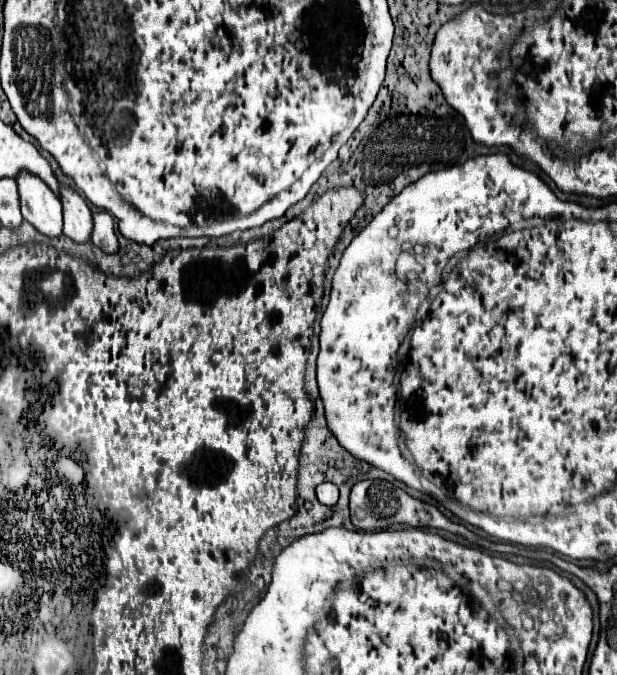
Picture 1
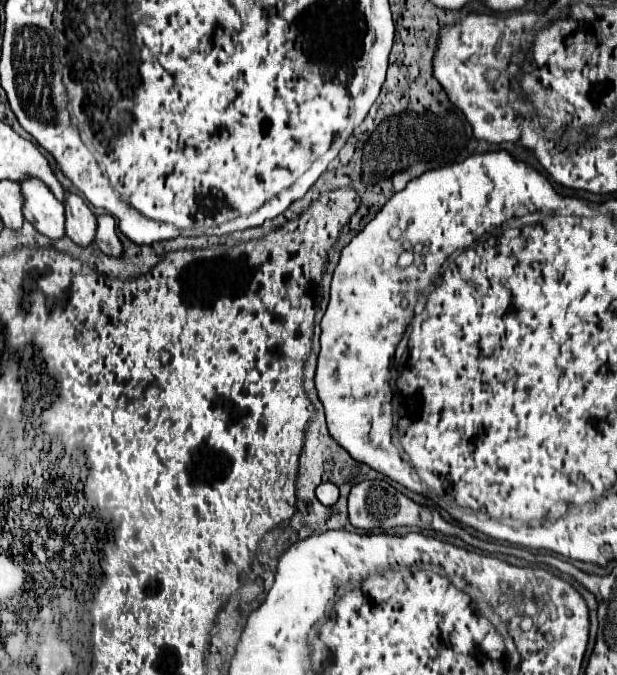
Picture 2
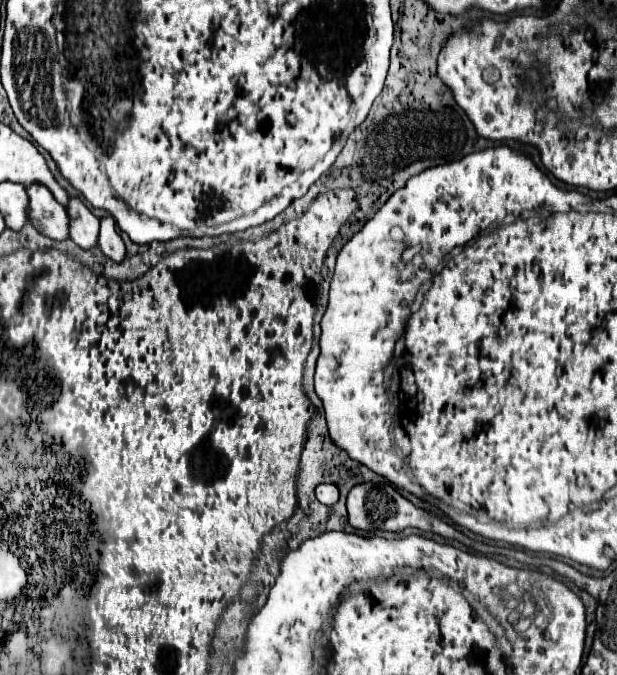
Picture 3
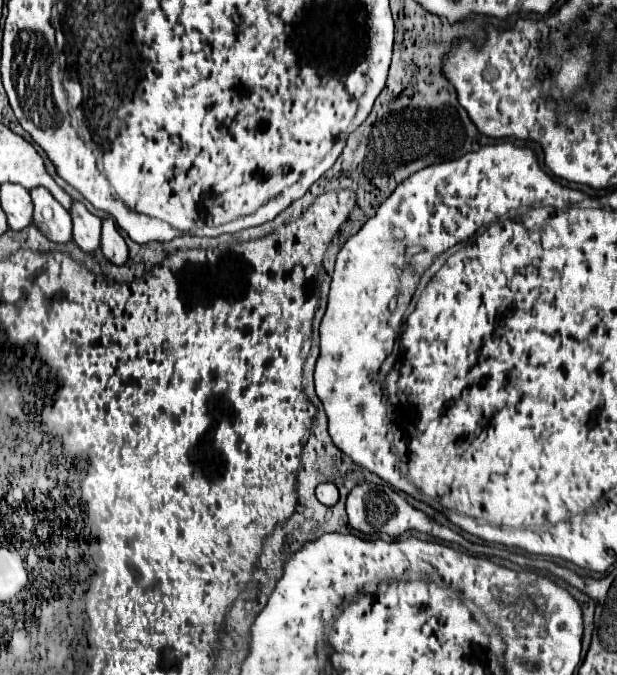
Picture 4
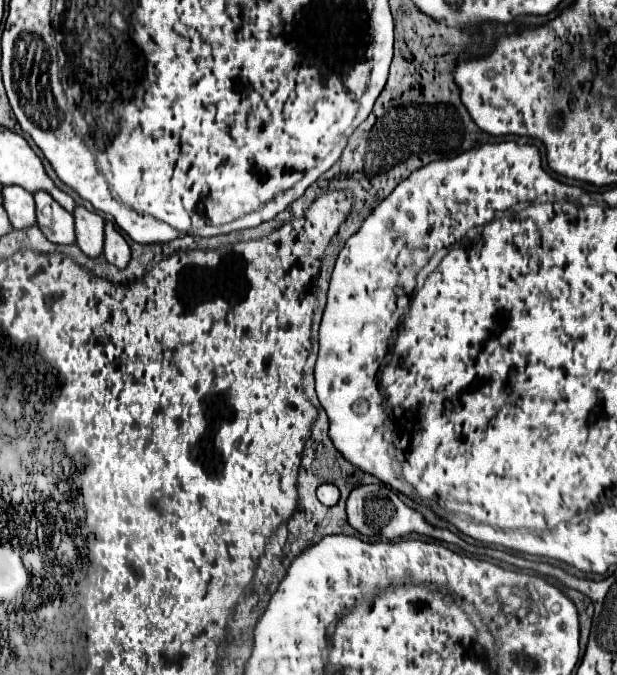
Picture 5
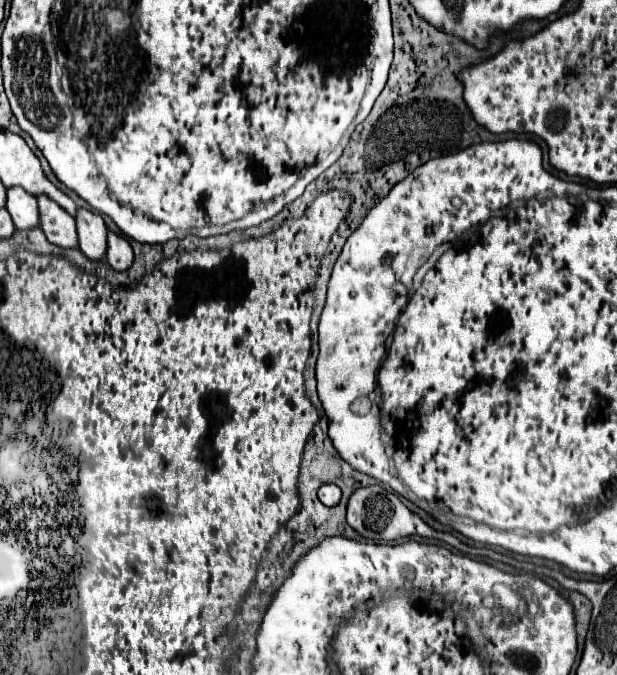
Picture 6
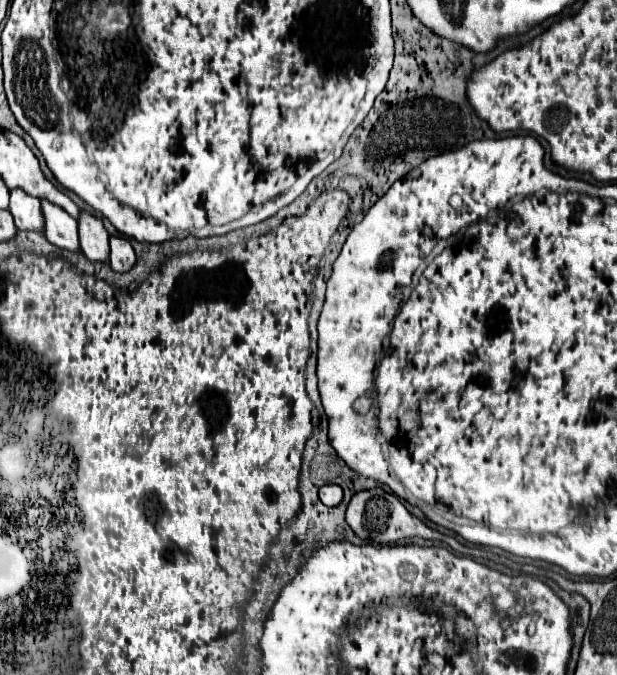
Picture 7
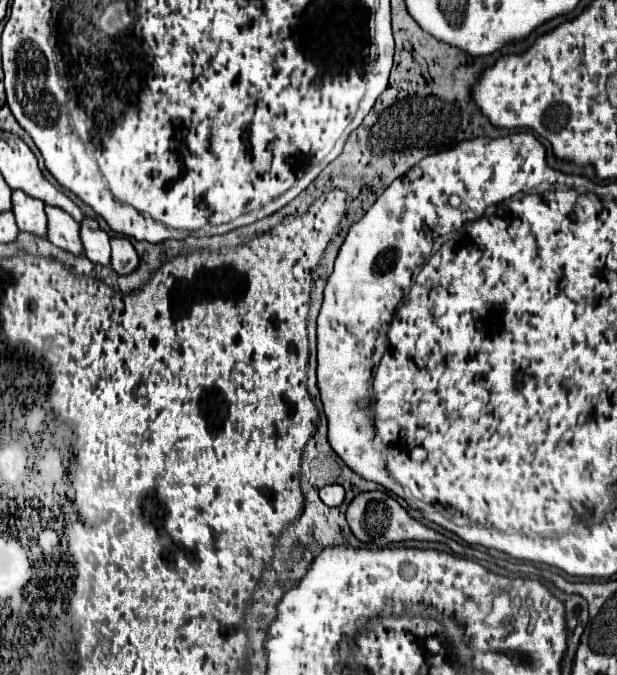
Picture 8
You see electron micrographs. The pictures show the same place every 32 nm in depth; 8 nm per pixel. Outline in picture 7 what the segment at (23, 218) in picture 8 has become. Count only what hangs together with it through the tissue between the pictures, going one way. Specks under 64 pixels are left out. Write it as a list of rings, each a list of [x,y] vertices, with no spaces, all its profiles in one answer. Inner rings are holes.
[[[10,190],[10,214],[18,230],[42,230],[44,218],[40,210],[40,200],[28,196],[24,190]]]

